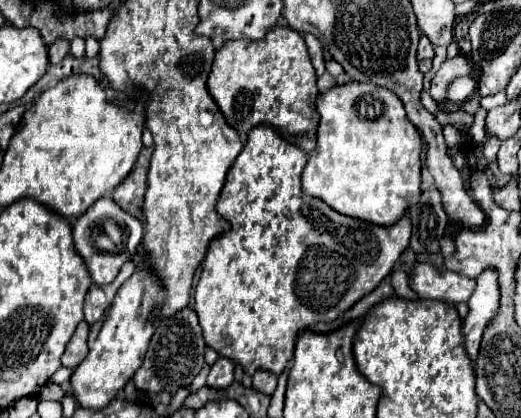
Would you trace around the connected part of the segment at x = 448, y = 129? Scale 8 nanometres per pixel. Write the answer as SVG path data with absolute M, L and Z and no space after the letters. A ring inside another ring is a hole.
M446 125L443 127L443 135L448 147L454 147L459 144L461 133L453 125Z

